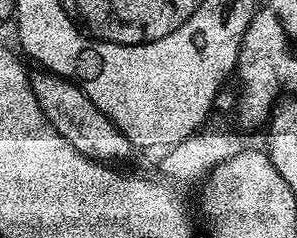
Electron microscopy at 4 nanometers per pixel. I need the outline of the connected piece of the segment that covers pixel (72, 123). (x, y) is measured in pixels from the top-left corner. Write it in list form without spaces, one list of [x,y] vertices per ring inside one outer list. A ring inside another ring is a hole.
[[[37,73],[29,75],[36,104],[40,104],[40,112],[44,112],[48,124],[52,124],[52,128],[56,128],[56,132],[60,132],[60,136],[64,136],[64,140],[68,140],[68,144],[76,148],[76,152],[80,152],[85,158],[92,159],[93,162],[107,164],[126,162],[136,154],[136,148],[130,143],[128,136],[124,136],[124,132],[120,132],[120,128],[116,128],[112,119],[104,116],[104,112],[100,112],[100,108],[96,108],[92,100],[88,100],[88,96],[76,83],[69,82],[58,74]]]

